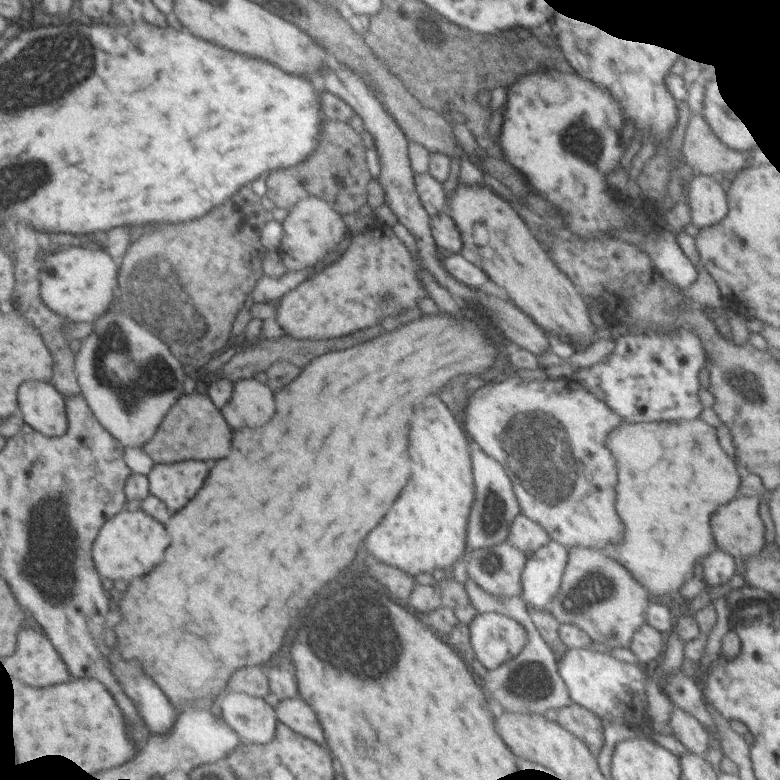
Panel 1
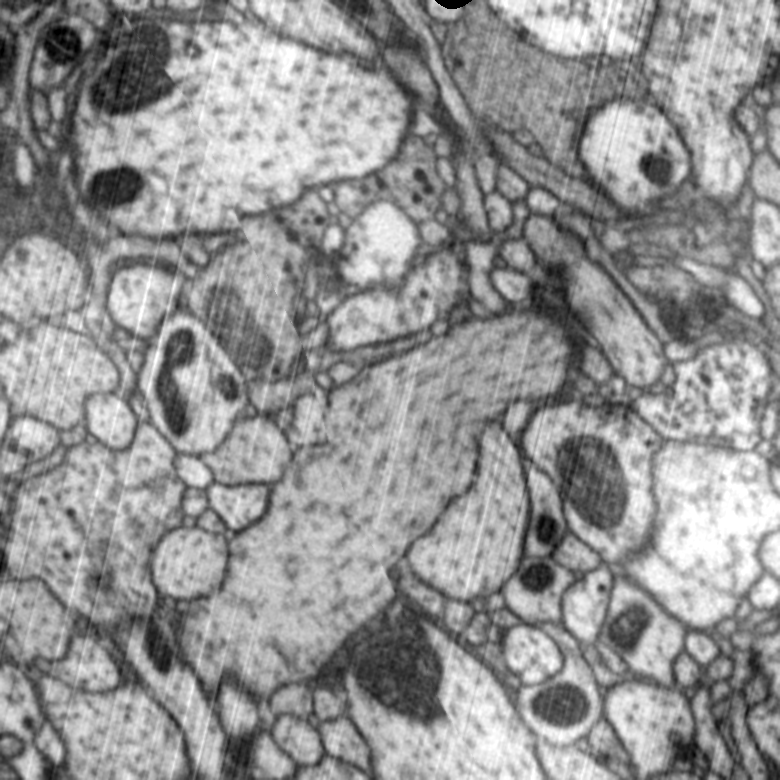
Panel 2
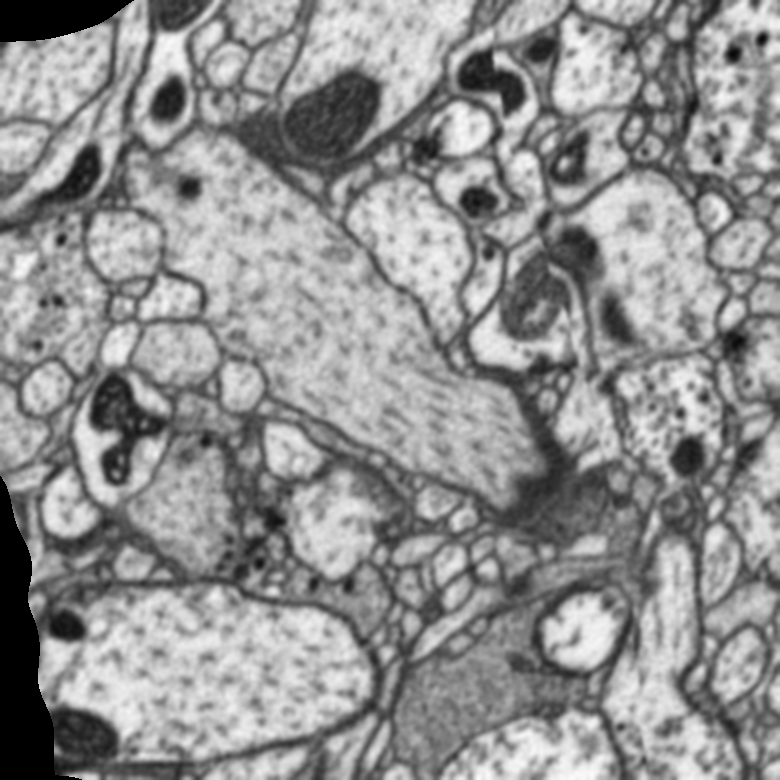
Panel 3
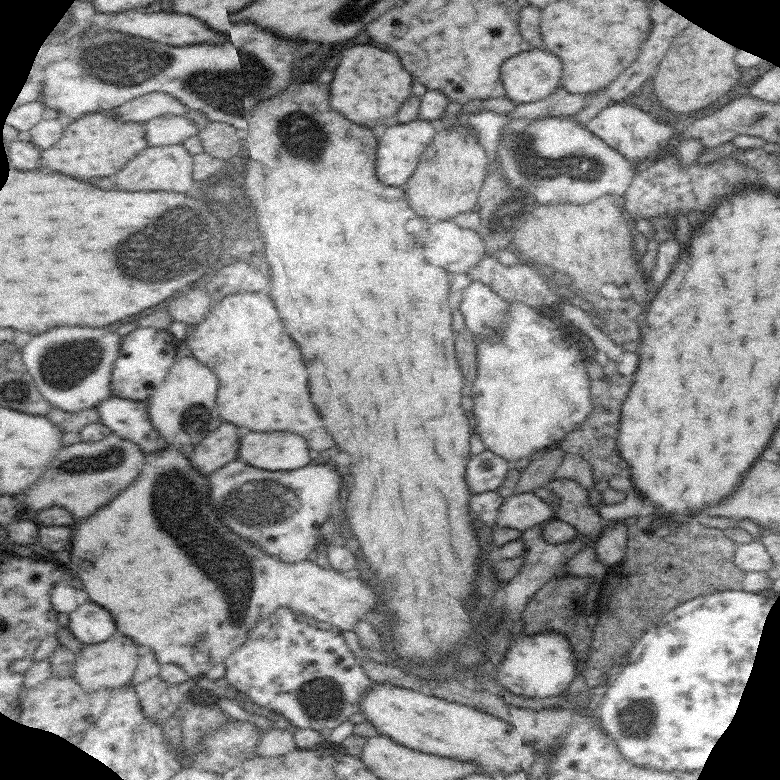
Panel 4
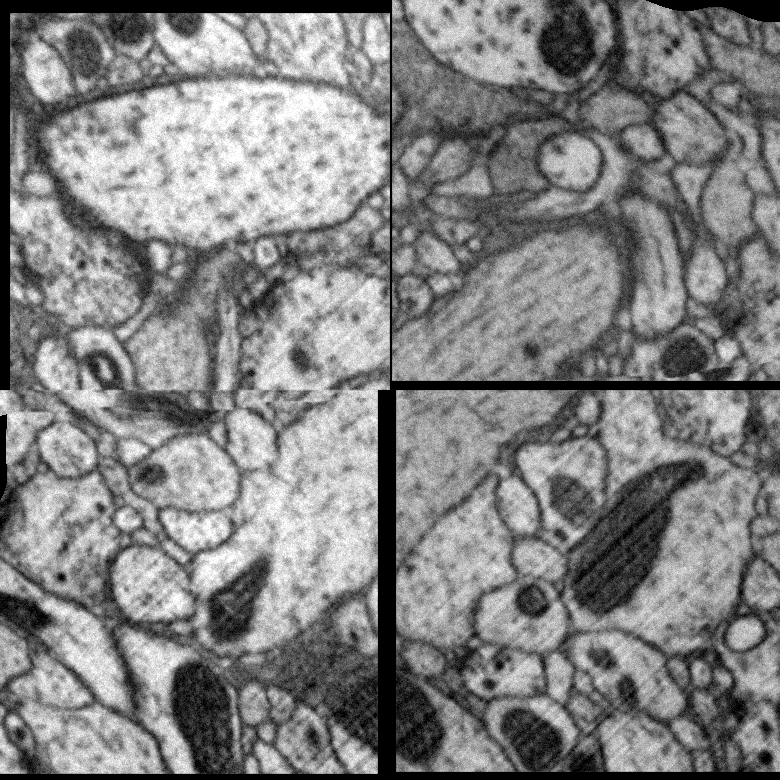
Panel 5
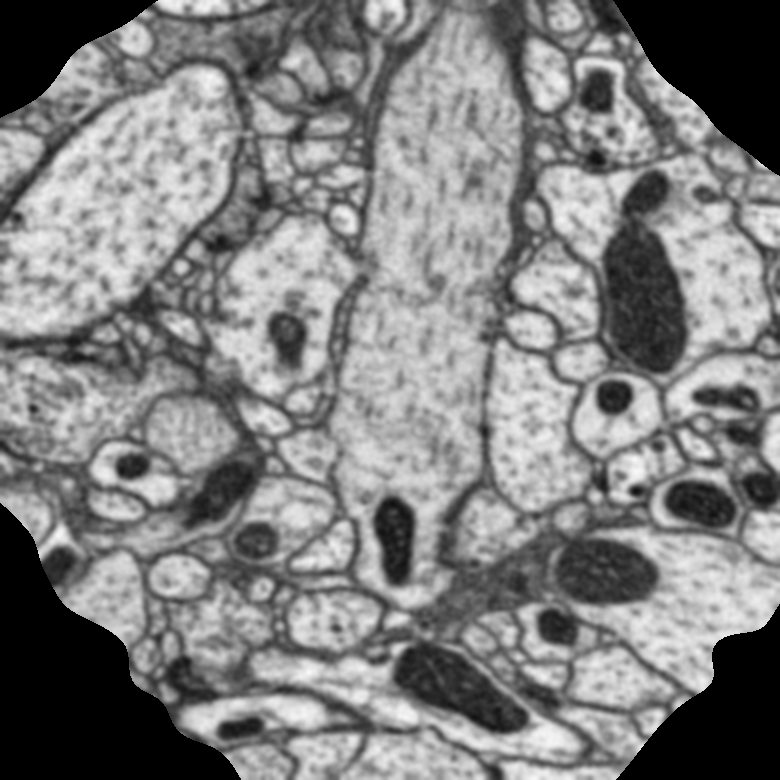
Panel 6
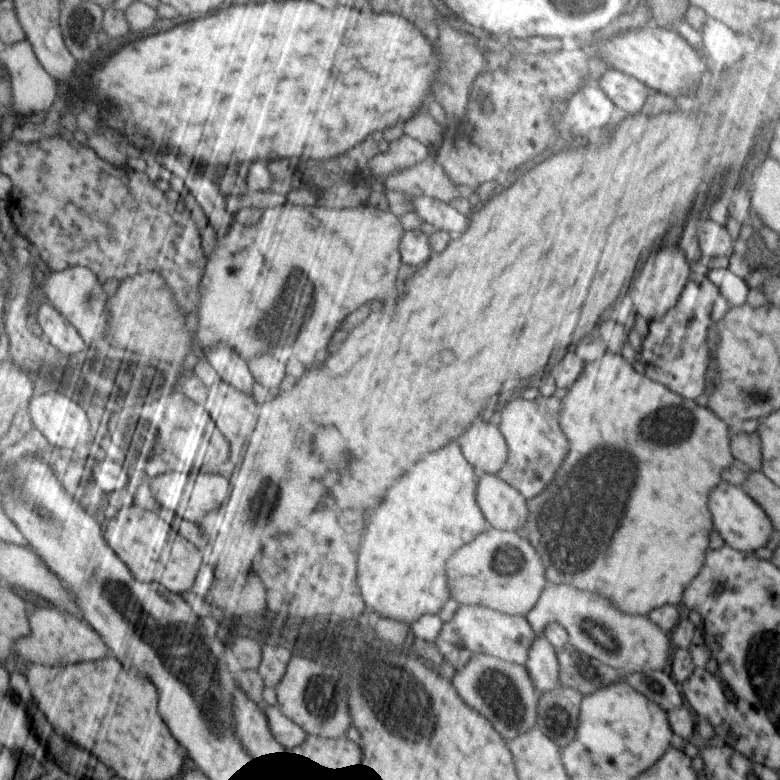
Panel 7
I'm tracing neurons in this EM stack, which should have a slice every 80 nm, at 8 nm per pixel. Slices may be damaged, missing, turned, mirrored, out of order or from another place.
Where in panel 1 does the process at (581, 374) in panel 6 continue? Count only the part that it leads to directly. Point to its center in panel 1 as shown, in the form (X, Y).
(528, 536)

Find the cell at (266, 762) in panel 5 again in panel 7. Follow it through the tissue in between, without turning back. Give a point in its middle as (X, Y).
(288, 735)

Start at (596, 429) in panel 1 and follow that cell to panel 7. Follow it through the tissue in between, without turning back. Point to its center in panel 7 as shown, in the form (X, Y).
(537, 445)

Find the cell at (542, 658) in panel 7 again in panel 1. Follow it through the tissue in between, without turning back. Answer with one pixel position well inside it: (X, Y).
(542, 578)

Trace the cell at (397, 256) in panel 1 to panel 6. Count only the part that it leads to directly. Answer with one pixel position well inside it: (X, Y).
(302, 399)

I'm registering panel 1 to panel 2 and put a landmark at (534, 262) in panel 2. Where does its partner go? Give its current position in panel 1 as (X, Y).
(470, 244)

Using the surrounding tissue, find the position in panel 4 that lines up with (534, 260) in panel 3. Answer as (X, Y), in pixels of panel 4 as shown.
(227, 488)

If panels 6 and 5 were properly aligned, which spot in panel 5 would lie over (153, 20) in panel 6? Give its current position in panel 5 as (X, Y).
(398, 17)

